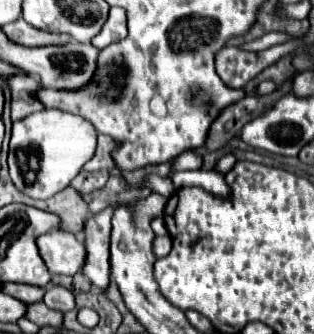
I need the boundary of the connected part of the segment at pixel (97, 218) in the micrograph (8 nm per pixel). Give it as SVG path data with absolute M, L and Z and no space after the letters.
M107 208L99 214L89 216L89 220L85 222L87 260L83 266L83 274L99 290L107 290L110 282L111 214L113 214L113 208Z

